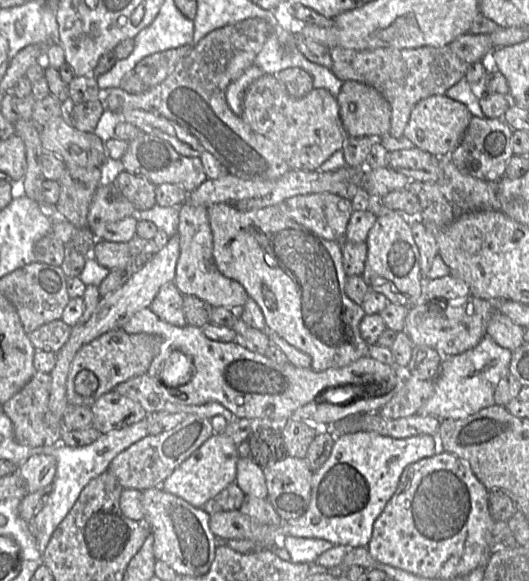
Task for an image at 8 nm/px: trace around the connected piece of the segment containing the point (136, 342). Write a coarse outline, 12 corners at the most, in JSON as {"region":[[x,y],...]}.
{"region":[[104,333],[76,353],[69,404],[102,395],[146,374],[158,336]]}

